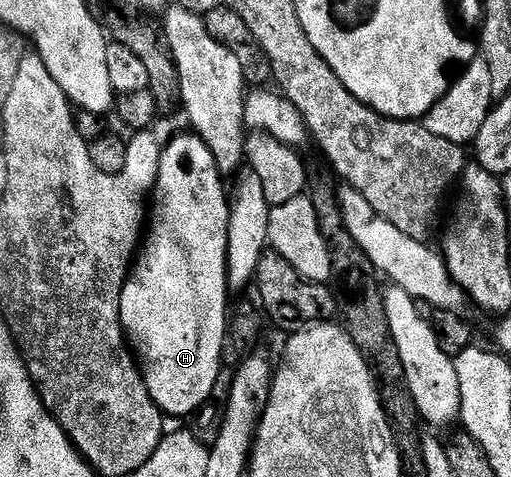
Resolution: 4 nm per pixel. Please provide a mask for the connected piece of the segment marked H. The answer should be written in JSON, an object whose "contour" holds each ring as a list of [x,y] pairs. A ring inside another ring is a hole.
{"contour":[[[187,132],[183,137],[165,142],[144,244],[120,295],[120,323],[138,368],[142,370],[148,395],[152,395],[163,415],[183,419],[197,414],[202,408],[212,395],[216,379],[224,368],[222,348],[226,345],[226,333],[228,337],[226,248],[230,218],[228,189],[222,186],[224,174],[218,170],[217,161],[205,142],[193,132]]]}

